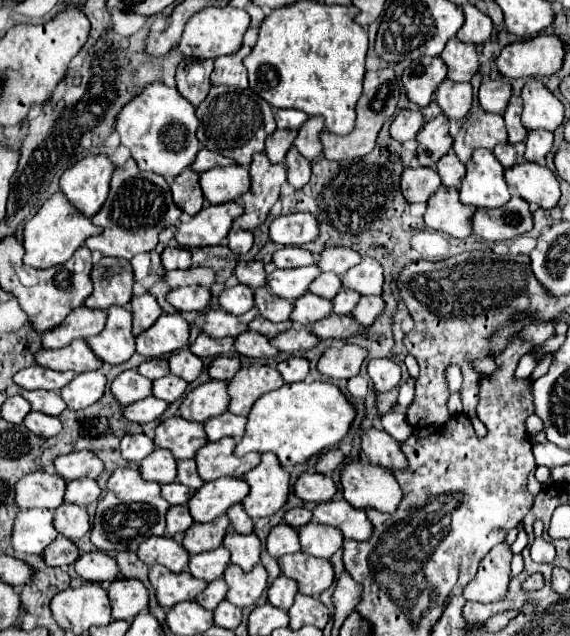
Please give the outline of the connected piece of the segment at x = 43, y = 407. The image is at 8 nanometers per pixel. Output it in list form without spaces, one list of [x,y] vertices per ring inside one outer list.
[[[21,391],[21,395],[31,403],[31,411],[59,415],[65,409],[63,399],[55,391]]]

